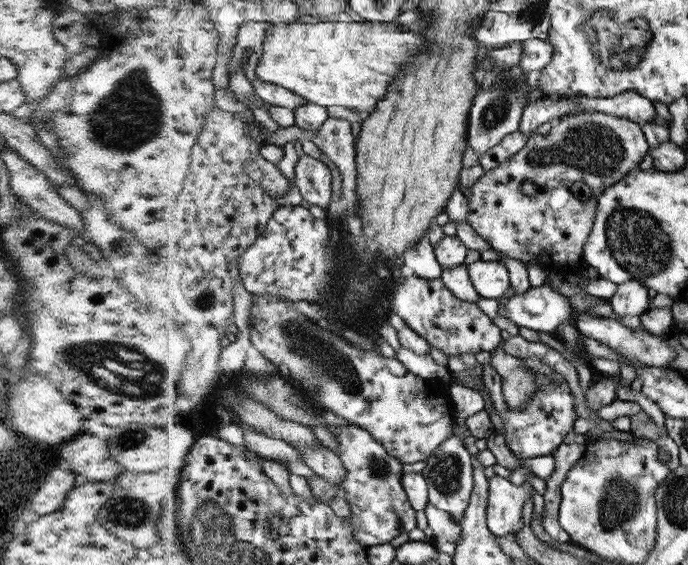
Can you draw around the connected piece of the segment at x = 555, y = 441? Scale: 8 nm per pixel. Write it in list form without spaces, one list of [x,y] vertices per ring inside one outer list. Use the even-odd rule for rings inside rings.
[[[536,357],[522,359],[528,372],[534,376],[534,382],[538,384],[536,395],[526,401],[524,407],[507,407],[506,411],[500,414],[502,426],[504,426],[504,437],[506,444],[516,457],[534,458],[540,455],[550,455],[564,440],[568,432],[572,432],[574,422],[578,418],[574,396],[571,395],[570,386],[564,376],[555,371],[548,363]]]

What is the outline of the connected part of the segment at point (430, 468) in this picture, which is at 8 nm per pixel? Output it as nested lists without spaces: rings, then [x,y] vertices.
[[[454,430],[452,435],[436,448],[435,454],[432,454],[431,458],[425,462],[426,468],[421,474],[428,485],[428,502],[432,506],[450,513],[456,523],[462,522],[461,518],[469,505],[474,488],[472,457],[470,457],[468,449],[464,448],[464,439]]]

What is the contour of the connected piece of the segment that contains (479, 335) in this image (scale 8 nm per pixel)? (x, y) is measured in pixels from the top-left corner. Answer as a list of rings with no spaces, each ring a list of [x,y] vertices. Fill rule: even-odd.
[[[413,275],[396,280],[390,296],[391,308],[412,328],[446,356],[494,350],[502,342],[503,331],[478,307],[476,302],[457,297],[442,279],[426,279]]]

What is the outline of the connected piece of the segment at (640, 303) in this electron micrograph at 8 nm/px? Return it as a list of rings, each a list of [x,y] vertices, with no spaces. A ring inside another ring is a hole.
[[[636,280],[617,285],[609,298],[613,312],[620,317],[642,316],[649,308],[648,287]]]

